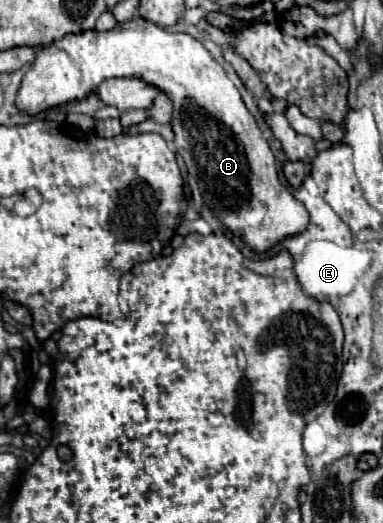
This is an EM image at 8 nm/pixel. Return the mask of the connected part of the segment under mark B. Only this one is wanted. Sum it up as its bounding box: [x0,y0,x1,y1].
[16,17,308,253]

